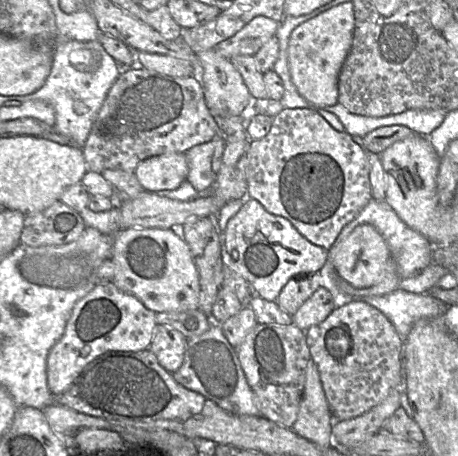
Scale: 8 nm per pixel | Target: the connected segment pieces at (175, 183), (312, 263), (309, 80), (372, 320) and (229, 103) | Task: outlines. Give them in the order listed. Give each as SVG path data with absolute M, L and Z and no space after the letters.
M185 152L165 153L149 157L134 171L145 191L174 190L187 180L188 164Z
M250 196L244 198L242 207L228 221L222 243L224 265L239 273L255 288L258 296L268 301L276 301L290 279L318 272L328 258L328 250L307 240L289 220L268 212Z
M352 1L339 4L296 27L289 39L288 62L292 82L299 94L319 107L338 102L338 77L351 48L354 31Z
M352 301L335 308L324 321L308 328L305 337L335 421L348 420L364 414L381 403L393 389L402 386L403 340L390 320L370 304Z
M214 48L199 53L206 104L215 118L245 116L251 94L241 74Z

